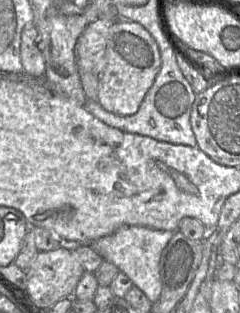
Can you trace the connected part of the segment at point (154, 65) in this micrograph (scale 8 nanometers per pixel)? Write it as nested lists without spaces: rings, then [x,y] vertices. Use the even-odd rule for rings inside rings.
[[[117,19],[111,26],[106,43],[106,65],[99,76],[98,103],[119,116],[135,114],[161,67],[158,45],[138,22]]]

